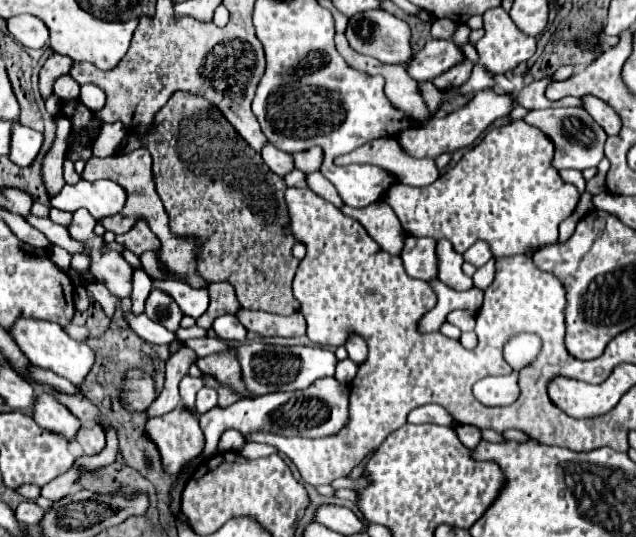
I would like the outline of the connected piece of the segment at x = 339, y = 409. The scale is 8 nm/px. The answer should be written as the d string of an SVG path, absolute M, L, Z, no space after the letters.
M319 378L317 382L313 382L313 386L305 390L273 392L253 400L239 400L225 410L213 408L199 416L199 424L205 434L203 454L205 456L215 454L219 436L227 428L235 428L243 436L245 434L251 436L257 432L285 436L285 438L293 438L293 436L321 438L321 436L335 434L347 422L347 396L349 396L349 388L345 384L339 384L335 378Z

